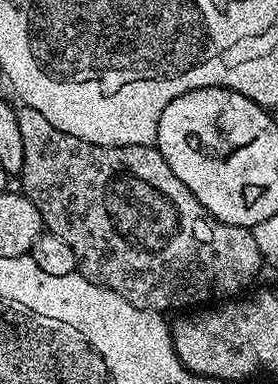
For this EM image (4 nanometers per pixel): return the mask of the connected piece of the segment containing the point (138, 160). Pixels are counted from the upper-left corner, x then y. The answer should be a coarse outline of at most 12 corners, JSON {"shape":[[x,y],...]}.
{"shape":[[17,110],[19,190],[76,271],[157,313],[262,260],[155,146]]}

